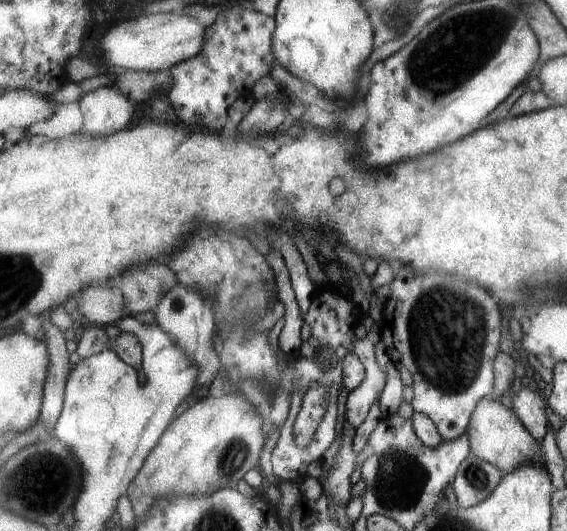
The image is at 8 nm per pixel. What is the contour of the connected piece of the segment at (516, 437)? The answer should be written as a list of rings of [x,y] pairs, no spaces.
[[[483,398],[479,402],[479,408],[468,432],[472,440],[472,452],[483,460],[495,464],[504,473],[513,472],[528,462],[539,462],[547,466],[541,442],[527,428],[519,413],[513,408],[507,408],[501,399]]]

